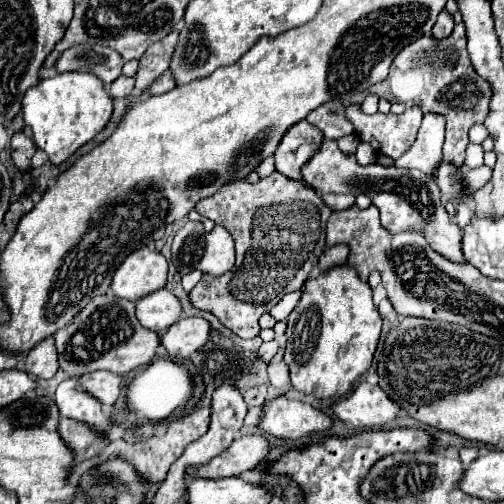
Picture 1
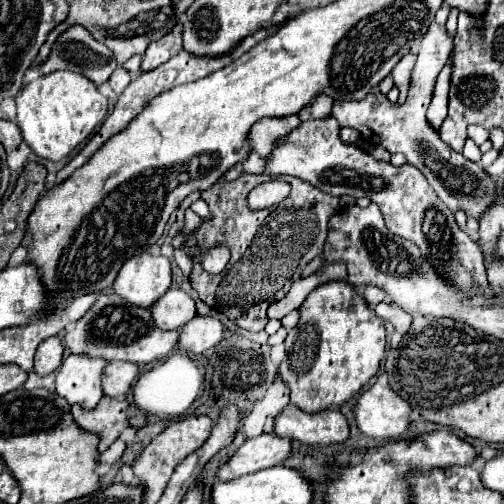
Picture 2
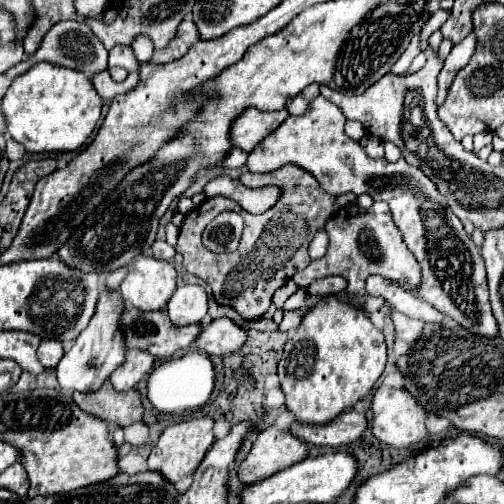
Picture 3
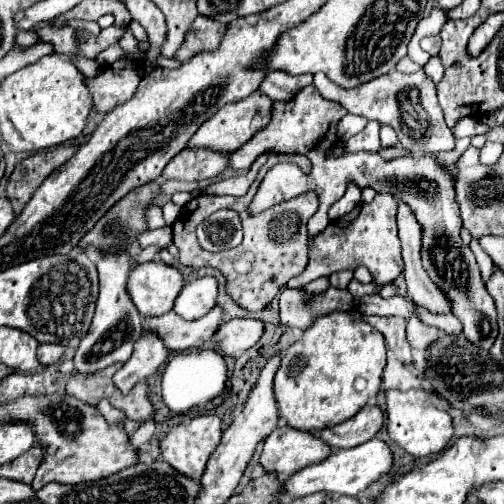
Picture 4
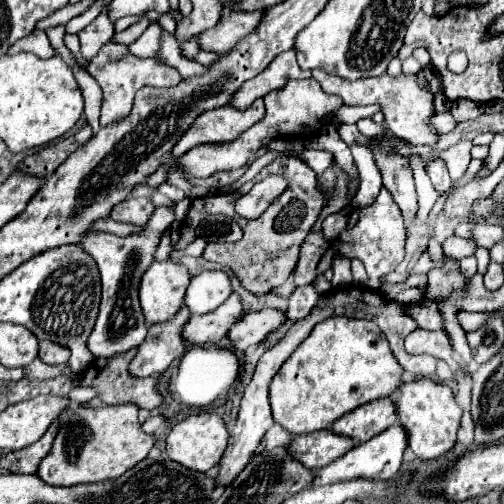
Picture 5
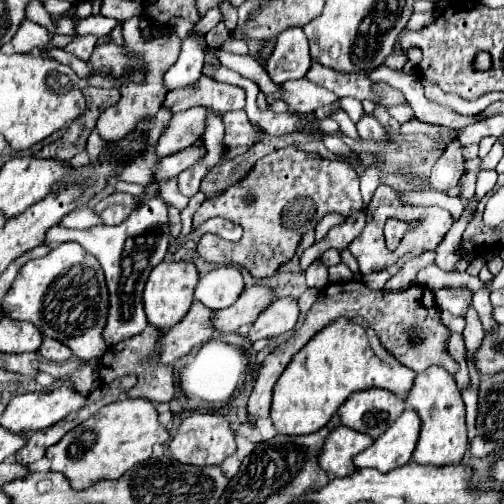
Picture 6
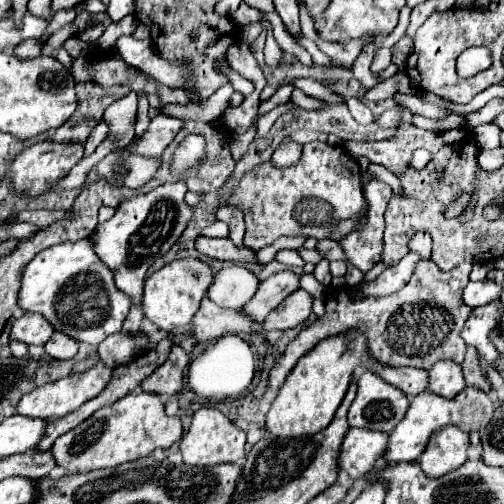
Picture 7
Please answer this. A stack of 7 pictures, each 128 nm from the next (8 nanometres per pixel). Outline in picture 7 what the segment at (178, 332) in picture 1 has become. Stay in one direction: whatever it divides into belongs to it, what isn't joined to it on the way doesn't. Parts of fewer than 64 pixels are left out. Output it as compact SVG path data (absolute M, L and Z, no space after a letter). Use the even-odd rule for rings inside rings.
M298 288L292 292L268 318L262 322L264 330L288 330L304 324L312 314L312 294Z

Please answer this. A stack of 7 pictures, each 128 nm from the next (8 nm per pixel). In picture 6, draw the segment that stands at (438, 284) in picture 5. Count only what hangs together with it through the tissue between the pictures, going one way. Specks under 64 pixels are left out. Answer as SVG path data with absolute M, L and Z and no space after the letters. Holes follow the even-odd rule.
M464 208L462 216L452 224L450 232L446 234L442 246L436 248L436 264L442 268L442 270L452 270L452 266L460 260L460 238L462 238L462 232L466 230L466 226L472 222L476 210L470 212L470 208ZM470 306L465 314L466 328L463 337L466 345L466 355L470 362L474 363L474 354L482 344L485 332L477 312Z

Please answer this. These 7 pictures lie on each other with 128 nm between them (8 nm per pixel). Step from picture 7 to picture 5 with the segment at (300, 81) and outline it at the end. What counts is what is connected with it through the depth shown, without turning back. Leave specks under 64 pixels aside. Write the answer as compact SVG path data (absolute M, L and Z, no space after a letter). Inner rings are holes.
M362 118L362 120L356 122L356 126L358 126L360 134L366 136L366 138L374 138L374 136L378 136L378 134L386 134L384 128L382 128L382 124L372 122L372 118Z

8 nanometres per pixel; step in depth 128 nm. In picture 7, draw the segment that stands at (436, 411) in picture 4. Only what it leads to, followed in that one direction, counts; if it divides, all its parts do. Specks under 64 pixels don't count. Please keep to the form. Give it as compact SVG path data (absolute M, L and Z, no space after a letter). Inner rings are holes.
M440 360L432 366L430 386L428 386L432 392L446 398L454 398L464 386L466 382L464 382L462 366L456 364L454 360ZM446 426L436 432L424 454L418 458L424 474L430 478L440 478L466 462L466 450L470 446L468 434L456 426Z

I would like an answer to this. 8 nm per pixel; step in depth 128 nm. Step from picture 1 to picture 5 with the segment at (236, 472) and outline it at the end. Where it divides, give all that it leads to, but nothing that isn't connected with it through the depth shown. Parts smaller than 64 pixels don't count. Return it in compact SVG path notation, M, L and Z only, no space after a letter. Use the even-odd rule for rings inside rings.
M320 430L320 432L296 436L288 444L292 456L312 470L320 470L332 464L332 460L340 458L352 446L354 442L348 440L348 436L336 436L332 430Z

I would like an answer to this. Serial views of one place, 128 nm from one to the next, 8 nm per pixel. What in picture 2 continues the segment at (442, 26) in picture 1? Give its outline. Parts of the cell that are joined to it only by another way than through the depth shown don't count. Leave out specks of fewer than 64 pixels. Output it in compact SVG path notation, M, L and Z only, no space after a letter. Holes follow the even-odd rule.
M436 22L428 28L426 36L420 44L420 56L416 60L410 90L406 96L406 102L390 102L382 92L370 92L362 100L336 100L332 106L332 114L336 116L340 126L350 126L360 130L364 140L370 140L372 144L384 146L390 154L400 152L406 156L406 162L416 166L428 180L428 184L434 188L434 192L440 196L444 204L452 212L466 212L468 216L480 220L480 216L500 198L498 182L476 162L464 158L462 154L454 152L440 140L439 133L434 130L426 120L426 110L432 100L432 90L436 84L436 76L444 68L448 56L452 52L452 38L448 38L446 28L438 26Z

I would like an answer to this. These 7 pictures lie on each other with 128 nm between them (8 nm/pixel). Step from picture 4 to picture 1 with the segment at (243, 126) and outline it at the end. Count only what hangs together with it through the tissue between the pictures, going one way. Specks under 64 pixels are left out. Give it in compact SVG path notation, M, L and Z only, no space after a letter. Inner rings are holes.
M300 120L300 124L294 124L286 134L284 140L280 140L280 148L274 152L274 164L276 170L282 172L288 178L298 178L304 182L300 172L302 164L312 158L312 154L318 150L322 142L322 134L318 128L308 124L306 120Z

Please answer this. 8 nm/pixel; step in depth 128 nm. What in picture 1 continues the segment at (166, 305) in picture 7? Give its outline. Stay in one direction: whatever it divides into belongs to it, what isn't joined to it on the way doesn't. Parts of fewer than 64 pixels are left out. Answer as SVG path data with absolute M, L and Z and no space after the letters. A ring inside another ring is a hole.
M140 248L132 252L114 272L112 292L126 300L140 300L140 296L148 296L166 286L168 278L168 262L166 258L148 248Z

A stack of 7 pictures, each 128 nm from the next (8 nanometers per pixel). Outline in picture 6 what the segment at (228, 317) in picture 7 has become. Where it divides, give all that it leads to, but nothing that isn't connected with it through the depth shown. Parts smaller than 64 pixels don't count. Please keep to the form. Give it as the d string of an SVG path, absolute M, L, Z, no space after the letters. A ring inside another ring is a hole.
M194 302L186 318L178 322L174 328L164 332L162 352L160 352L162 364L172 364L174 360L190 354L194 348L202 346L204 342L218 338L222 332L210 328L212 314L216 314L216 310L204 308L200 302Z

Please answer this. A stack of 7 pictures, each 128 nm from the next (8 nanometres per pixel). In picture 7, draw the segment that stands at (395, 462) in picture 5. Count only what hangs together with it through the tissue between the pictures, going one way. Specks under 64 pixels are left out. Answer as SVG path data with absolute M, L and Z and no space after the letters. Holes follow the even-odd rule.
M466 386L452 400L436 396L434 392L426 390L412 400L404 420L390 432L388 450L384 454L384 460L388 460L388 462L414 462L420 458L420 452L424 452L424 448L428 446L428 438L432 438L432 432L436 432L436 428L458 426L458 428L464 428L464 432L472 432L472 430L480 432L488 426L488 420L492 420L492 416L494 416L494 400L480 388Z

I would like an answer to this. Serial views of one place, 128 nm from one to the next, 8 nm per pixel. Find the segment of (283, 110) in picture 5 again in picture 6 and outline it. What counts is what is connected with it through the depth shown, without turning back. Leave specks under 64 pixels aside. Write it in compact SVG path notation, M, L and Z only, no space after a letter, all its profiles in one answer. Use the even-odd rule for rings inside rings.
M300 78L300 80L288 80L286 86L286 102L290 104L290 110L294 112L314 112L316 108L330 104L338 100L338 96L322 86L316 86L314 82ZM236 110L236 112L224 112L222 114L222 120L224 120L224 126L226 126L226 136L224 136L224 144L226 144L226 154L224 154L224 160L230 160L230 158L236 158L238 154L246 152L256 140L256 132L252 130L250 126L250 120L244 110ZM186 148L186 150L180 150L180 152L172 154L172 156L160 158L154 178L158 182L160 180L168 180L168 178L176 178L182 170L190 168L192 164L196 164L204 156L204 152L206 152L204 148Z

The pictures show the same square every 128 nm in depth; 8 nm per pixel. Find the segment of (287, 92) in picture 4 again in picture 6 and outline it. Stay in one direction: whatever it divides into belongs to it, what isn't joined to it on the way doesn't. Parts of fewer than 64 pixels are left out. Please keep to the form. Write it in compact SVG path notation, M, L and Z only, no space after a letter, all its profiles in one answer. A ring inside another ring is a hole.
M290 26L276 36L276 46L266 67L266 72L276 84L306 76L310 68L310 52L302 26ZM200 76L200 80L194 86L170 90L162 104L162 108L166 108L172 114L188 110L192 106L208 106L216 112L242 110L244 92L240 92L238 86L216 82L210 76Z

